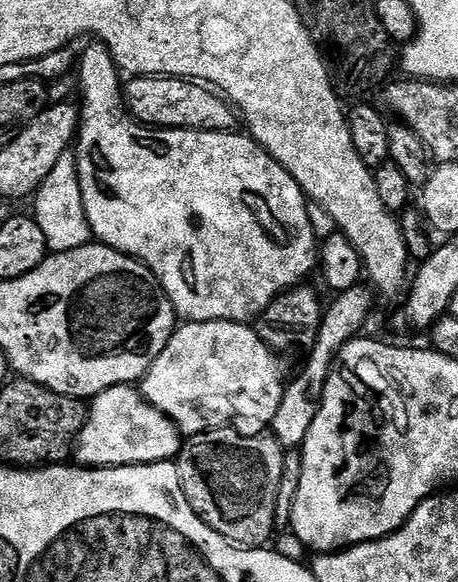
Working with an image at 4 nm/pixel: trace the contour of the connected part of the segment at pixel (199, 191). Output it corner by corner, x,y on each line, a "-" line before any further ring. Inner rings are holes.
89,42
85,48
85,53
80,53
79,56
79,75
80,75
80,89
79,89
79,131
75,137
75,155
77,157
77,165
79,166
79,186
83,194
83,206
87,214
87,222
89,223
89,231
100,243
105,244
109,248
119,250
125,256
131,256
134,260
139,260
150,268
155,274
155,278
160,280
161,289
167,294
167,298
173,304
173,309
177,311
178,317
182,321
192,322
198,324
199,322
211,322
212,320
230,320
236,324
249,324
256,321
258,316
262,316
267,310
267,306
271,306
271,302
276,300
283,292
289,291
291,288
304,285
305,280
309,275
314,275
315,269
319,264
319,241
315,234
312,233
310,219
308,217
308,203
307,197
302,192
299,182
295,182
295,178
291,178
291,174
287,174
287,170
283,170
283,166
279,166
279,162
275,162
275,158
271,158
271,154
267,150
263,150
258,144
253,141
253,137
248,134
242,134
240,131
234,130
231,132
200,132
199,130
187,130
186,128
166,128
164,130
159,128
150,128
144,124
134,120
129,115
129,110
125,106
125,93
123,91
123,80
119,75
119,69
115,61
111,58
111,54
107,50
105,44
100,42

